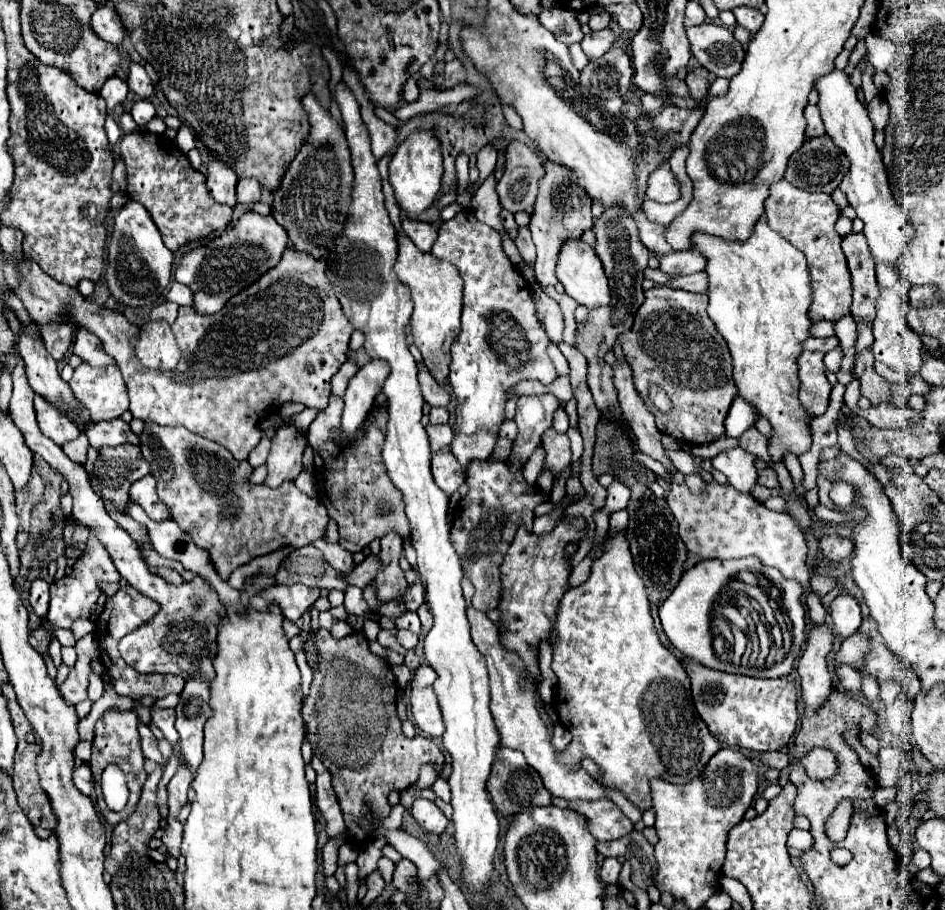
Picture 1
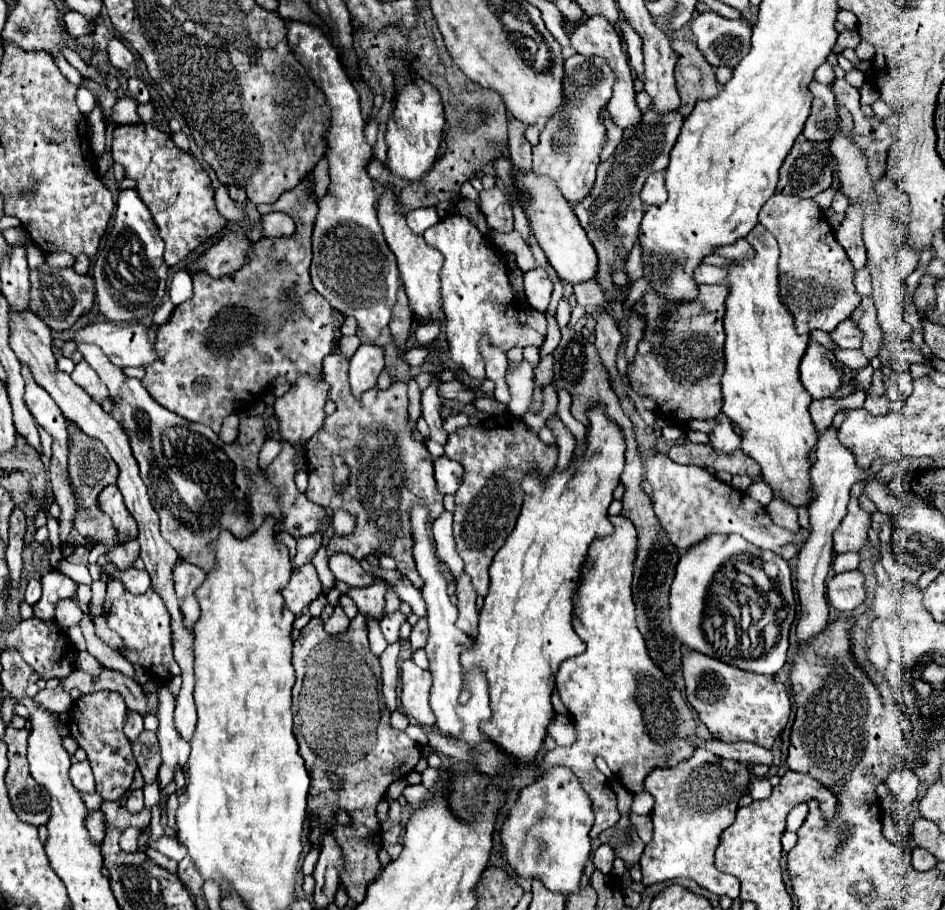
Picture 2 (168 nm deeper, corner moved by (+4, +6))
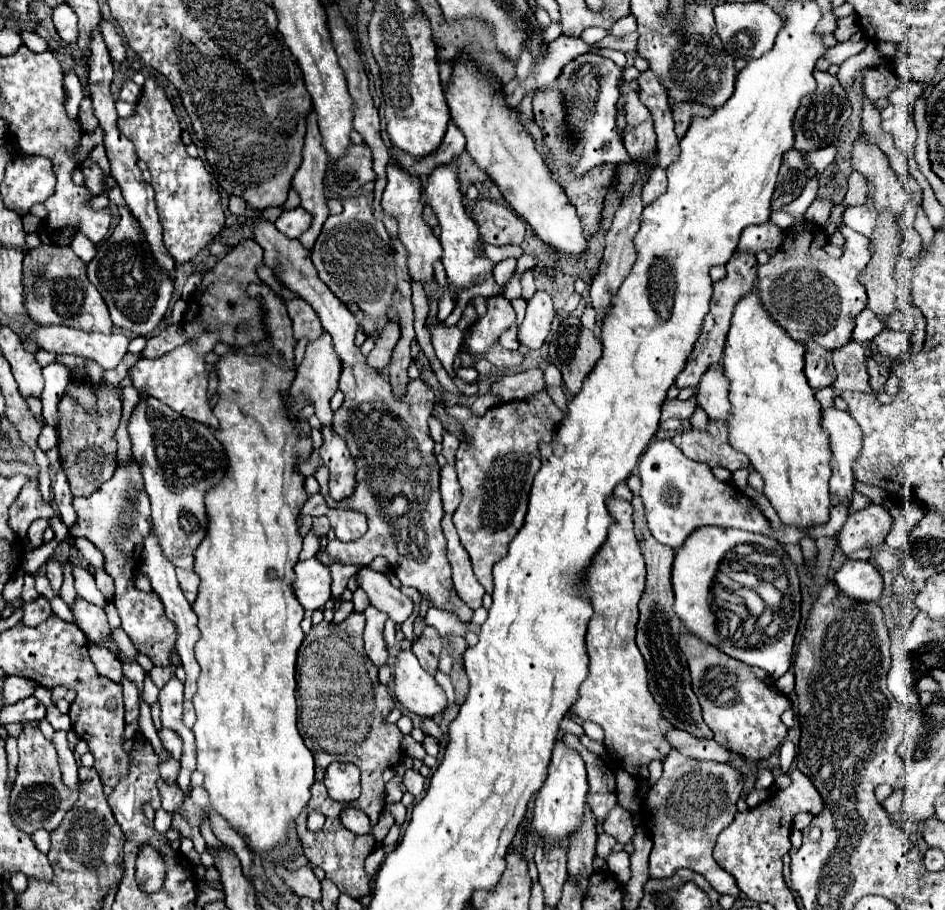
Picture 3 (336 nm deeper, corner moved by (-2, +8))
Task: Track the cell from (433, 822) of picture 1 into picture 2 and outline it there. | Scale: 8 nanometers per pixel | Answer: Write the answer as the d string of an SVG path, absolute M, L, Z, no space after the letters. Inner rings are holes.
M407 785L403 791L409 805L419 805L427 799L427 789L423 785Z

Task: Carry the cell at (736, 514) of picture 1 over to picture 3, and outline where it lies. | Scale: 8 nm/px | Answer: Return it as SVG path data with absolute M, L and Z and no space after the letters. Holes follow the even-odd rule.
M657 439L657 441L649 443L647 451L639 459L637 473L639 473L641 480L640 497L643 499L643 505L645 505L645 515L647 515L649 529L651 529L651 533L655 535L655 539L659 543L669 545L675 551L679 551L683 547L683 543L687 541L687 537L695 529L705 527L705 525L735 527L735 529L759 533L759 535L765 535L765 537L773 537L773 529L771 529L769 521L759 511L759 507L755 505L753 499L749 499L747 495L743 495L743 491L739 491L735 485L719 481L711 473L711 467L707 467L705 463L697 463L697 461L691 461L689 457L685 457L669 439Z

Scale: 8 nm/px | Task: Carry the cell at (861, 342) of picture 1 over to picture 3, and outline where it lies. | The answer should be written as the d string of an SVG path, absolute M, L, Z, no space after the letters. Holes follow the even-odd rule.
M871 203L859 205L859 207L847 207L843 213L843 223L851 229L857 229L861 235L869 239L869 251L873 251L873 229L877 223L875 211L871 211Z

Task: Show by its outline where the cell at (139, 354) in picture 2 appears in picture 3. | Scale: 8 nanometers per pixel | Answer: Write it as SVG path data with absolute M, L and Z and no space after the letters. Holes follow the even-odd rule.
M51 325L35 329L37 345L51 353L71 353L79 357L89 357L97 361L103 369L115 369L121 359L127 355L127 347L131 337L113 327L109 335L105 333L89 333L73 327Z

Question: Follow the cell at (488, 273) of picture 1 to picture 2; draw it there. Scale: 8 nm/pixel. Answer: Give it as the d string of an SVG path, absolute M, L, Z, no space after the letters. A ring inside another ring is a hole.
M449 213L433 229L427 229L423 233L423 237L425 237L425 241L429 241L429 245L439 249L445 257L445 263L441 269L441 295L443 295L443 311L445 311L445 333L447 333L449 355L451 355L453 363L461 365L461 369L469 377L479 379L479 381L485 379L485 363L479 353L479 339L483 333L487 333L491 343L501 347L503 351L509 351L511 347L529 347L529 345L541 347L543 335L539 335L537 331L533 331L529 327L519 325L519 311L515 307L515 299L513 299L509 279L507 279L507 265L505 265L501 253L489 243L489 239L485 239L477 231L477 227L467 217L461 217L459 213Z

